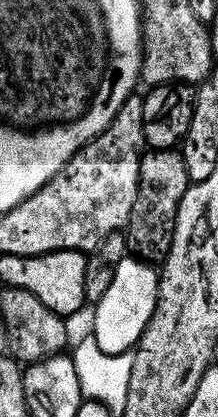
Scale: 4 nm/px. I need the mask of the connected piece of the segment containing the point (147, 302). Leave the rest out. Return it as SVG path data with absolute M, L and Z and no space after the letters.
M124 255L120 258L115 265L110 285L100 301L94 305L96 314L92 317L90 336L98 343L98 347L102 347L102 351L107 353L129 352L140 340L146 323L150 323L150 315L154 315L157 278L148 270L151 268L143 260L133 257Z

